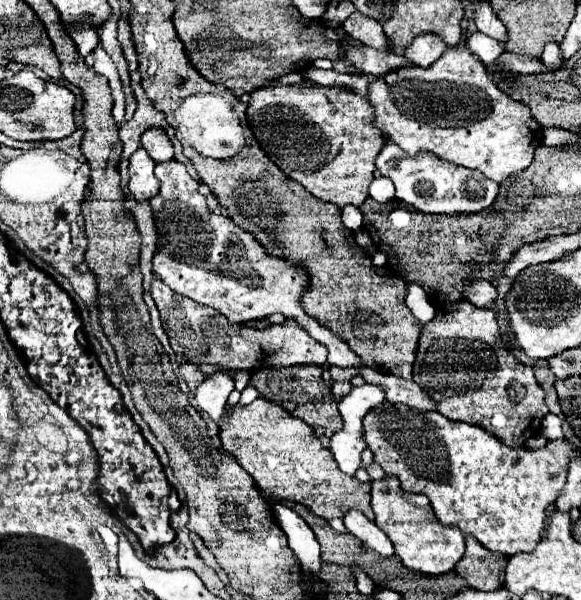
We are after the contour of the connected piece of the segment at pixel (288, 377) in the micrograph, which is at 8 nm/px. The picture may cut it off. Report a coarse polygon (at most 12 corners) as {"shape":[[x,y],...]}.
{"shape":[[318,365],[264,367],[250,383],[310,427],[342,427]]}

